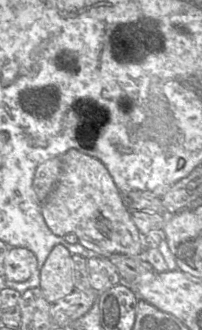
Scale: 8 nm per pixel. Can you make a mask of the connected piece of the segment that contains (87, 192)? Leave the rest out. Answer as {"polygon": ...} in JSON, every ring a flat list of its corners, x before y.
{"polygon":[[70,149,62,156,62,171,57,184,48,198,42,203,41,212,49,229,58,237,74,234,78,243,94,255,109,257,114,254,138,258,148,249,143,243,143,235,132,219,132,212,126,207,122,193,117,188,105,165,97,158]]}

